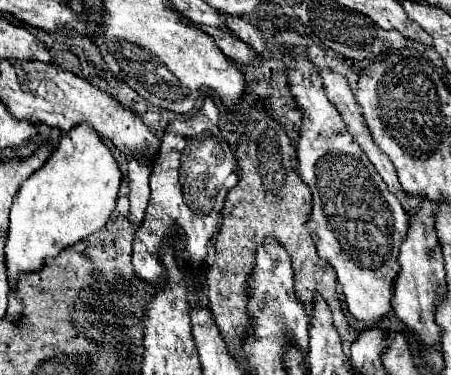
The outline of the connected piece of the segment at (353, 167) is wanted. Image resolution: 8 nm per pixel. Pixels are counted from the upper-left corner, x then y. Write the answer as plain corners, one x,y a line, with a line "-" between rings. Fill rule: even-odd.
285,30
275,34
275,44
285,46
285,52
293,52
295,60
287,64
287,76
291,94
295,96
297,106
303,110
303,126
301,136
297,144
297,172
301,180
309,186
313,196
313,212
309,218
309,226
315,226
315,244
319,250
319,256
329,262
337,272
337,282
343,288
347,308
351,316
367,326
377,326
391,310
391,298
393,298
393,284
399,272
399,246
403,238
407,236
407,214
401,208
399,200
387,190
387,184
381,180
375,166
369,162
367,154
361,150
357,140
347,132
345,122
341,120
335,106
327,100
323,92
323,82
315,72
313,62
309,62
305,48
307,42
303,36
299,36
295,30

